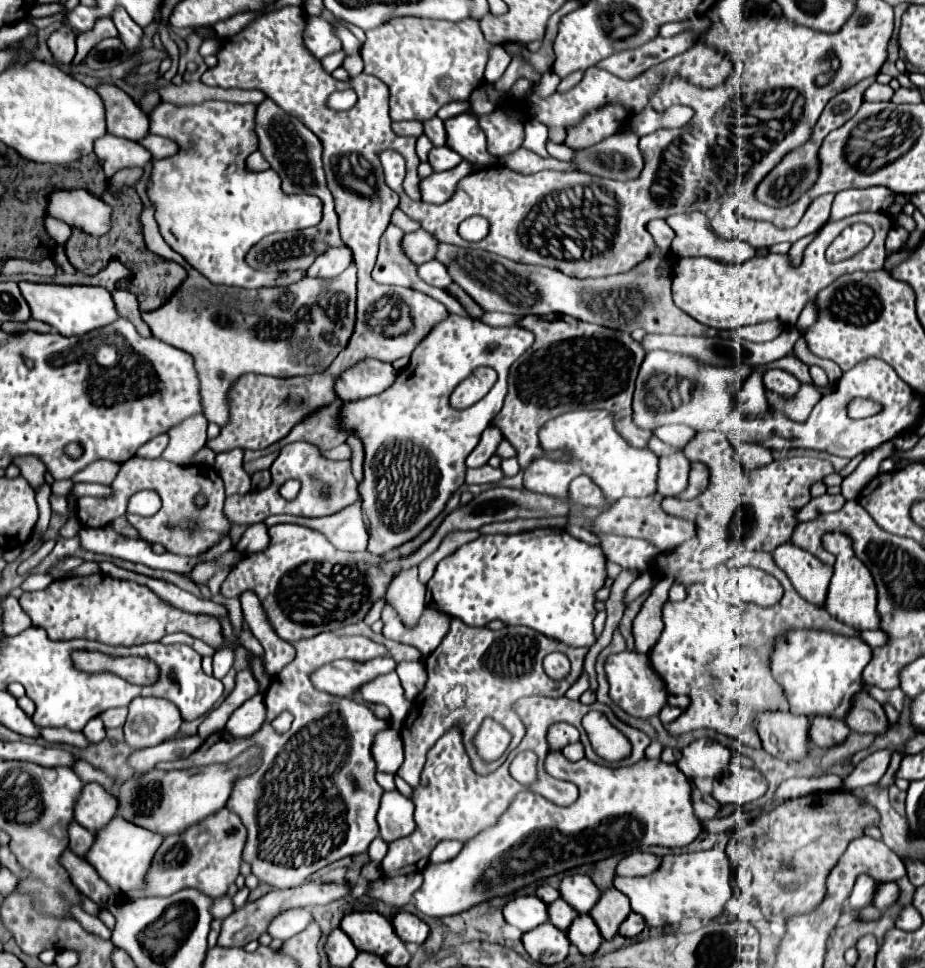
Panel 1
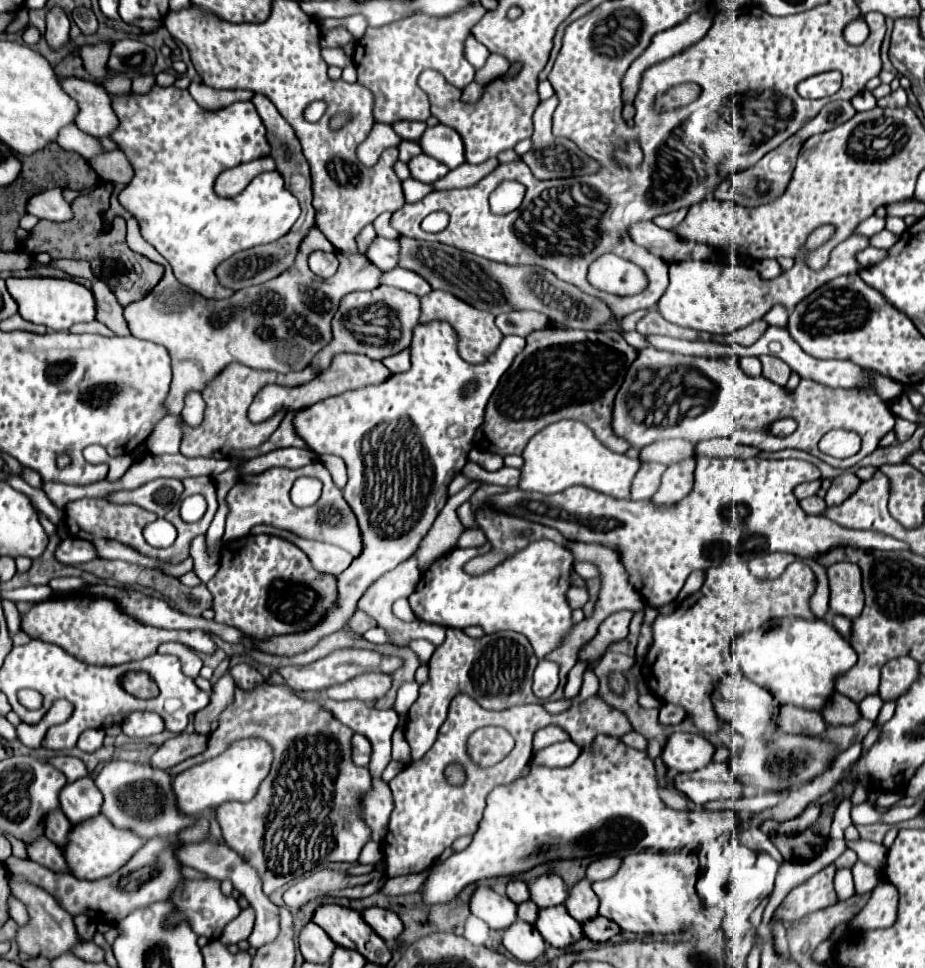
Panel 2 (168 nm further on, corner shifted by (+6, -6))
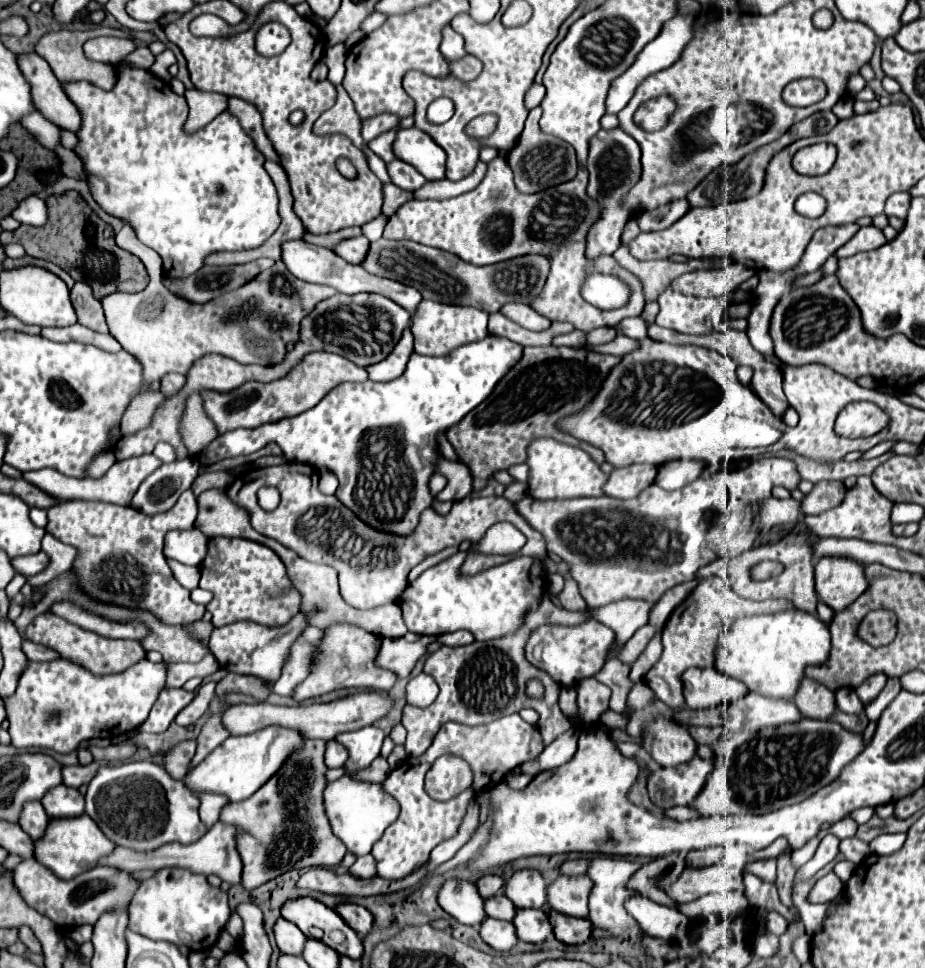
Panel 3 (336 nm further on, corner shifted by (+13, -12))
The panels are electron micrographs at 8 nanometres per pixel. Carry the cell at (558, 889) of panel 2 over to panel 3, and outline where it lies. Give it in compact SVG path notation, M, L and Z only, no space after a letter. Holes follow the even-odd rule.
M520 870L506 880L504 894L516 904L516 908L544 908L546 888L548 884L538 870Z

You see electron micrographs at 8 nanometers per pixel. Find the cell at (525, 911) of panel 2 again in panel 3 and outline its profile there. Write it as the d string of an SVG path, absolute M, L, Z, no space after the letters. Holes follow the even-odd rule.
M496 896L496 900L486 900L486 912L490 918L512 922L516 916L516 906L506 896Z

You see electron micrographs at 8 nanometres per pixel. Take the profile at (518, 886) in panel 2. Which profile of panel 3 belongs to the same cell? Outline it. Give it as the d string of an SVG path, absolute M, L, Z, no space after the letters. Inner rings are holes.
M488 874L488 876L480 878L476 886L478 886L480 896L484 896L484 898L494 898L494 896L498 896L498 894L504 890L504 880L502 880L500 876Z

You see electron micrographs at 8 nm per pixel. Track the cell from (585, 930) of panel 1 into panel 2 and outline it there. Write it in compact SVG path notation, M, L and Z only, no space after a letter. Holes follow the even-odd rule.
M551 906L547 910L539 910L539 922L535 922L543 940L555 948L565 948L575 940L583 938L581 924L573 920L563 906Z

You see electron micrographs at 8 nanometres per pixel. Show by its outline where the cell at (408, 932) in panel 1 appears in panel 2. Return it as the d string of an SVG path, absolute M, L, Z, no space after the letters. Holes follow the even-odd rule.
M371 906L371 908L365 908L361 910L361 916L363 920L373 928L373 932L377 936L381 936L387 944L393 944L393 940L401 934L403 930L403 924L399 920L399 916L391 910L385 910L385 908L377 908L377 906Z

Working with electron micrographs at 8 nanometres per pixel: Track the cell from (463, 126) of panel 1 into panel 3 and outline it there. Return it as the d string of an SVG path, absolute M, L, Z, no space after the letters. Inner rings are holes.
M402 128L394 142L394 152L396 158L404 158L404 162L424 172L428 180L446 178L446 152L426 132Z

